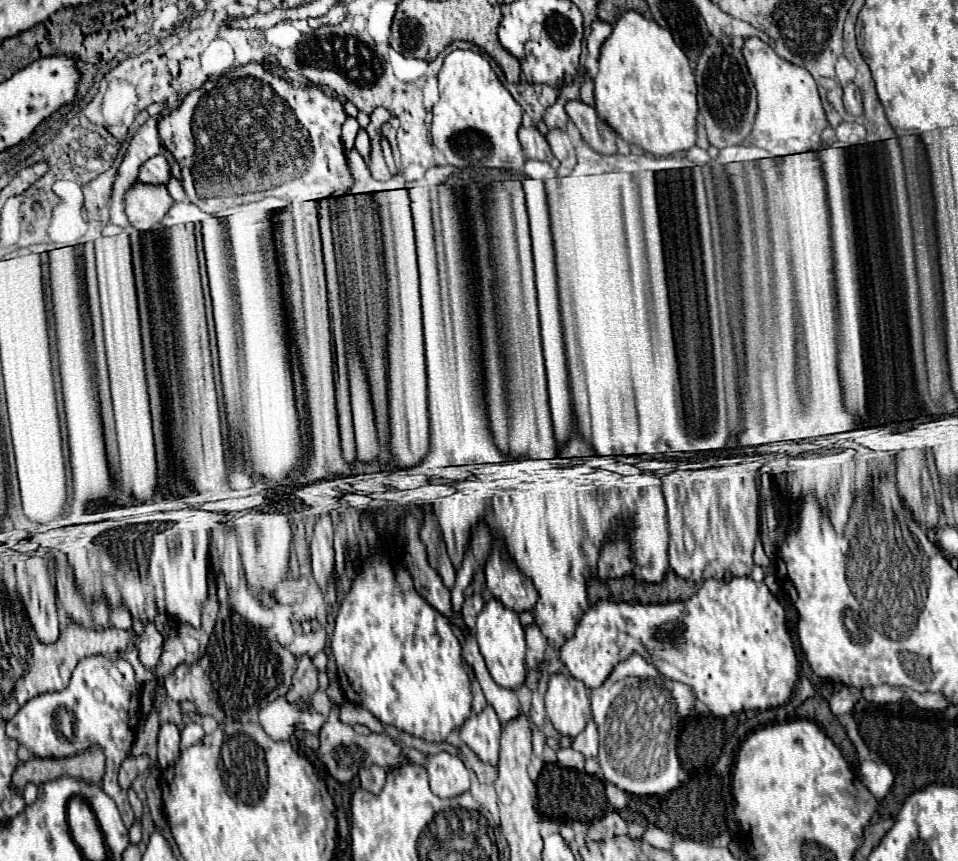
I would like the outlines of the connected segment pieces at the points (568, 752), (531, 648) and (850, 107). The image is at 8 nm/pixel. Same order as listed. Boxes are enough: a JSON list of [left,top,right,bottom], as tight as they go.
[[557,747,585,771],[525,625,547,669],[843,83,863,116]]

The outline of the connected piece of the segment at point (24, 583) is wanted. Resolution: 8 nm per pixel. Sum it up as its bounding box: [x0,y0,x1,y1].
[17,557,59,643]

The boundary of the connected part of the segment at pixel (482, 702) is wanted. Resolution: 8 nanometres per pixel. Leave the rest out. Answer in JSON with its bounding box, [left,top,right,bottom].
[473,681,487,713]

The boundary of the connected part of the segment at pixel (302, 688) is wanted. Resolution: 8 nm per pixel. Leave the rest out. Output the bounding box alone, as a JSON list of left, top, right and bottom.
[285,657,317,703]

